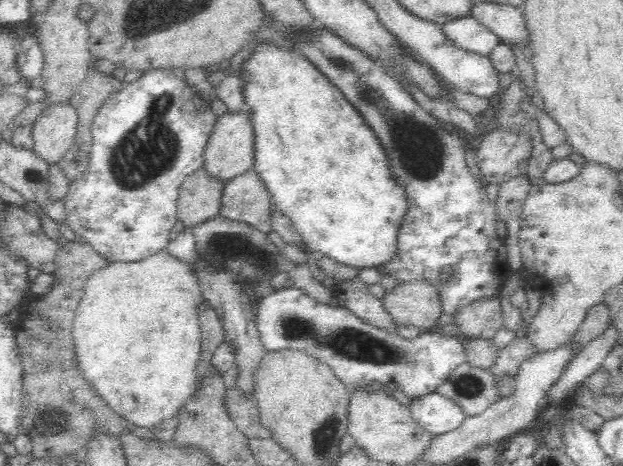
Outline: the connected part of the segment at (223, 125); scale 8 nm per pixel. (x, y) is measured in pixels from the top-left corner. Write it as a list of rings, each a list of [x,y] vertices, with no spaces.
[[[250,108],[239,111],[227,110],[218,117],[203,157],[203,166],[208,169],[208,173],[226,180],[234,178],[237,174],[242,174],[254,166],[254,121],[252,121]]]

